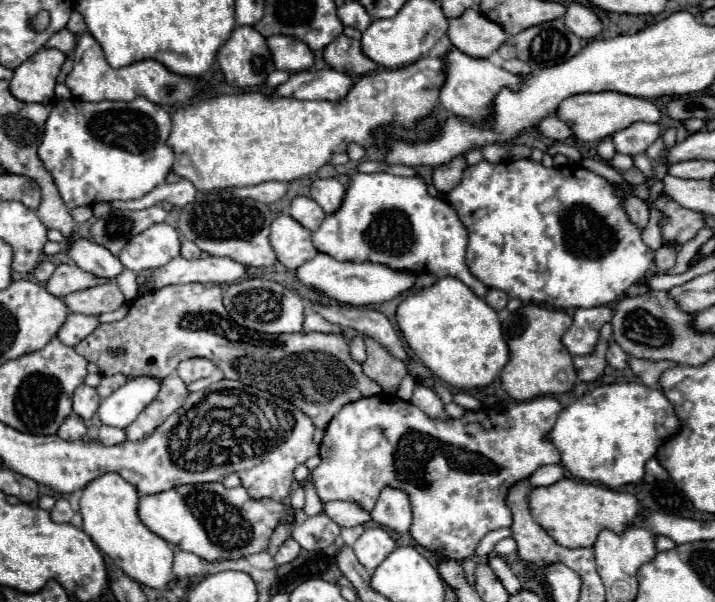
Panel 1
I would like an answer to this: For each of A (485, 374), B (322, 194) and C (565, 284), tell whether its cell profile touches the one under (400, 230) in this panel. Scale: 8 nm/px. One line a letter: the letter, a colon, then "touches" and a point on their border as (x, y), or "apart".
A: touches (463, 283)
B: touches (339, 204)
C: touches (466, 243)

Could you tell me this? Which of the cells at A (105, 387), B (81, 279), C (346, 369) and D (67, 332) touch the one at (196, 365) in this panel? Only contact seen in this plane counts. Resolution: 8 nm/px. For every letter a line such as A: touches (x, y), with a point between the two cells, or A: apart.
A: apart
B: apart
C: touches (199, 357)
D: apart

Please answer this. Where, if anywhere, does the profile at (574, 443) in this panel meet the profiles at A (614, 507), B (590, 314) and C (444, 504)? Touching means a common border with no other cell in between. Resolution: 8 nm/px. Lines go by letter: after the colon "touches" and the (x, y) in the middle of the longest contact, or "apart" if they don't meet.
A: touches (593, 482)
B: apart
C: touches (550, 439)

